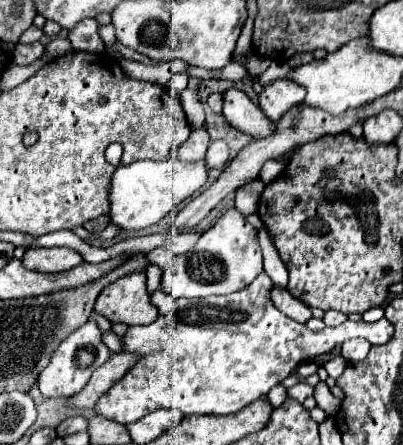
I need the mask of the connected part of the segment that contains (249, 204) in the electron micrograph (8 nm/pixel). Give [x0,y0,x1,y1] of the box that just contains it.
[235,192,257,216]

